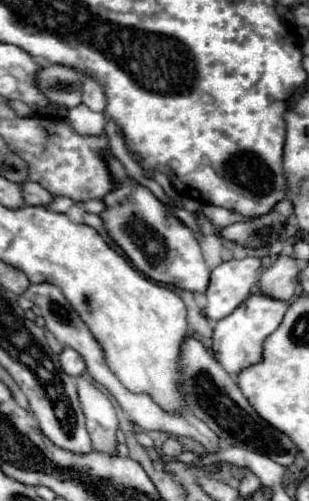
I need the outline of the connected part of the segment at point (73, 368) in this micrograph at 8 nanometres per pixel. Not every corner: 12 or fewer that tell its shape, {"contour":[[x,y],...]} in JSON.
{"contour":[[63,347],[59,353],[61,369],[69,375],[83,375],[83,357]]}

